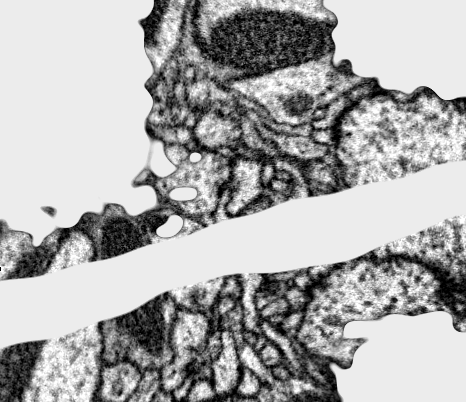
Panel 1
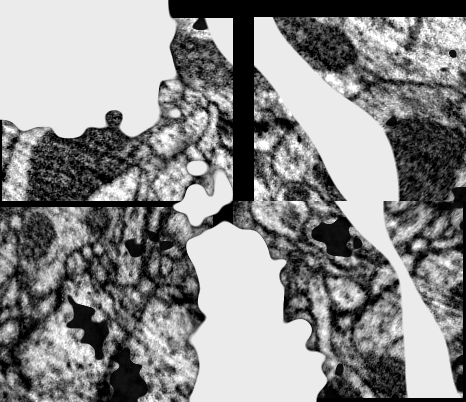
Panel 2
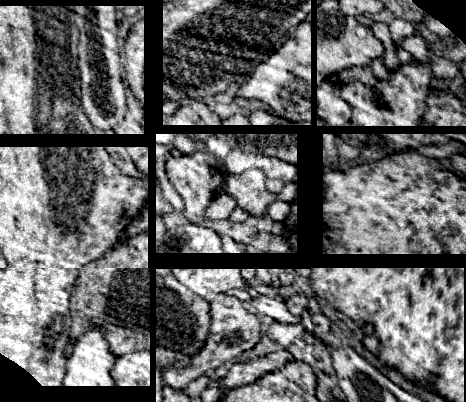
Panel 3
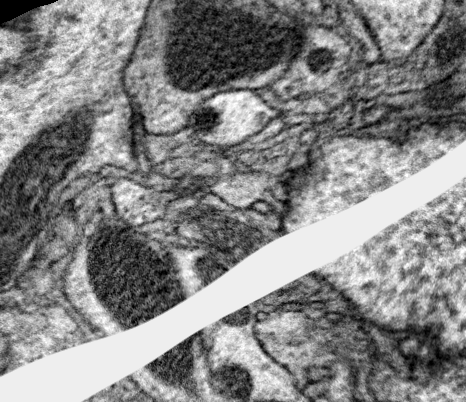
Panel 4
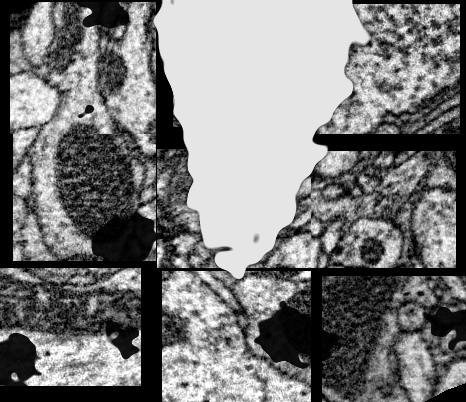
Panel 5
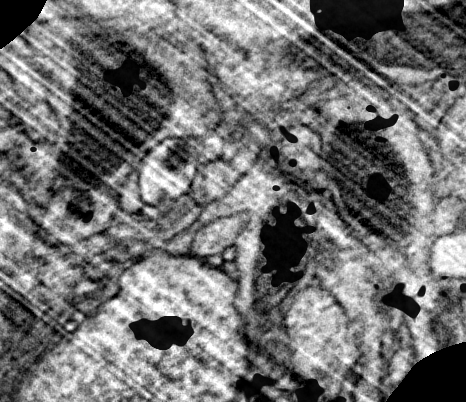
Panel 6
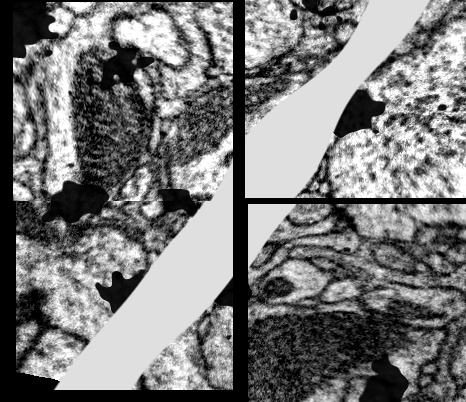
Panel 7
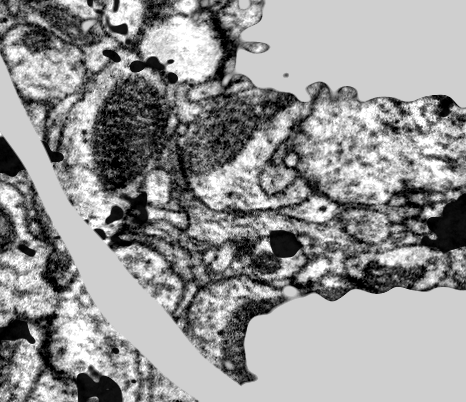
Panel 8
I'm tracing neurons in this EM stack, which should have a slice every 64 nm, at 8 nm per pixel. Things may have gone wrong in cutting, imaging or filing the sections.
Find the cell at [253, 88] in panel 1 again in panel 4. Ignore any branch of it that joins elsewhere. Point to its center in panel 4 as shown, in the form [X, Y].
[238, 364]

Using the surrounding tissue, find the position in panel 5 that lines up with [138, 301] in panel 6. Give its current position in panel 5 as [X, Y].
[345, 126]

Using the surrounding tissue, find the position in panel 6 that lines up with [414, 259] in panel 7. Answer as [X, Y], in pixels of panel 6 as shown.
[109, 260]

